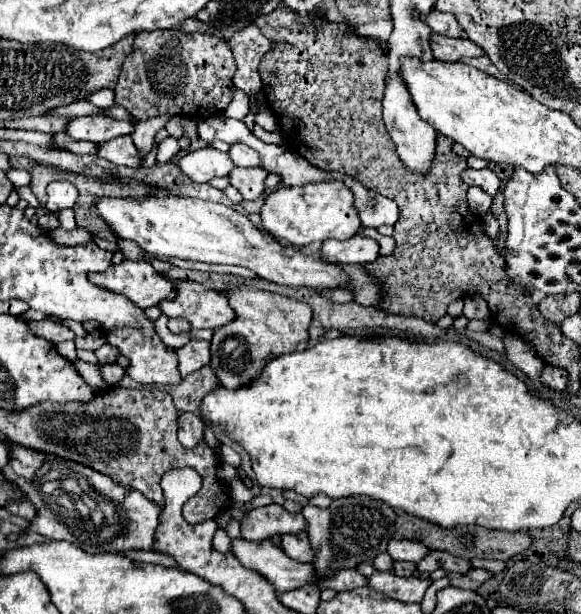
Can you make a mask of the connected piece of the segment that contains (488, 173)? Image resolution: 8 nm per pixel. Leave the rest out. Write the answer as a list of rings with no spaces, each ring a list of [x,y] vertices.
[[[467,168],[465,174],[461,174],[461,176],[463,176],[463,181],[469,186],[479,186],[485,191],[490,191],[488,194],[492,198],[497,194],[501,186],[501,180],[489,168],[485,168],[485,170],[471,170],[471,168]]]

